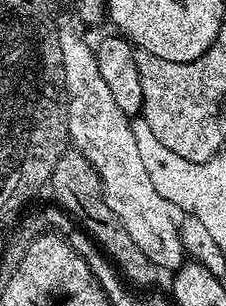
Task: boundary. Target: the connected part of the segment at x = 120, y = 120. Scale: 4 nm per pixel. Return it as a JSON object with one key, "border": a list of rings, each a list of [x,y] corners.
{"border":[[[60,26],[58,32],[65,69],[63,90],[67,100],[67,134],[70,142],[74,150],[80,151],[91,162],[93,169],[97,169],[105,201],[109,201],[109,209],[113,209],[121,225],[125,225],[125,233],[137,241],[141,253],[145,253],[145,257],[149,257],[160,272],[174,273],[185,262],[183,239],[175,224],[176,212],[171,203],[165,201],[157,189],[153,189],[153,181],[149,181],[149,172],[141,161],[137,140],[133,138],[131,119],[121,113],[117,101],[113,101],[113,93],[109,93],[109,85],[105,85],[101,78],[95,47],[87,44],[75,27]]]}

